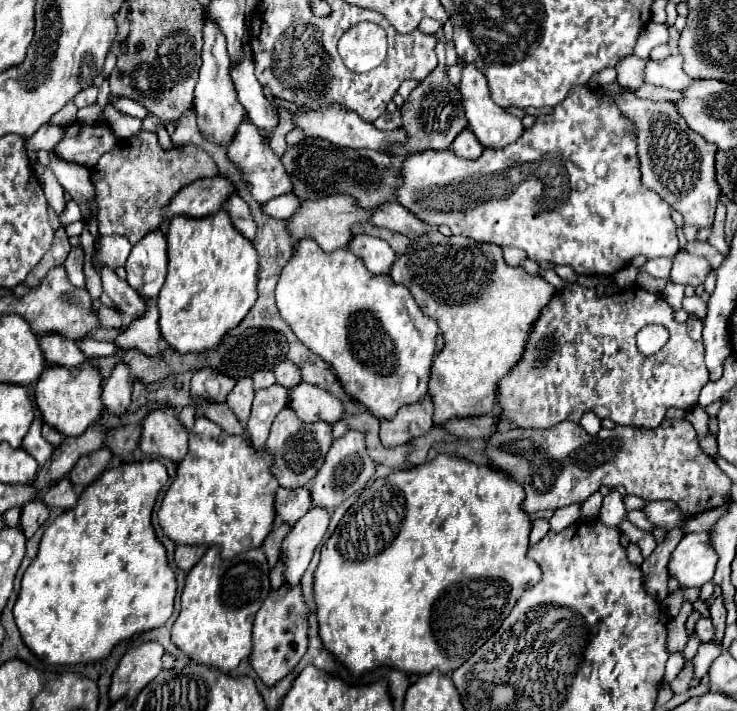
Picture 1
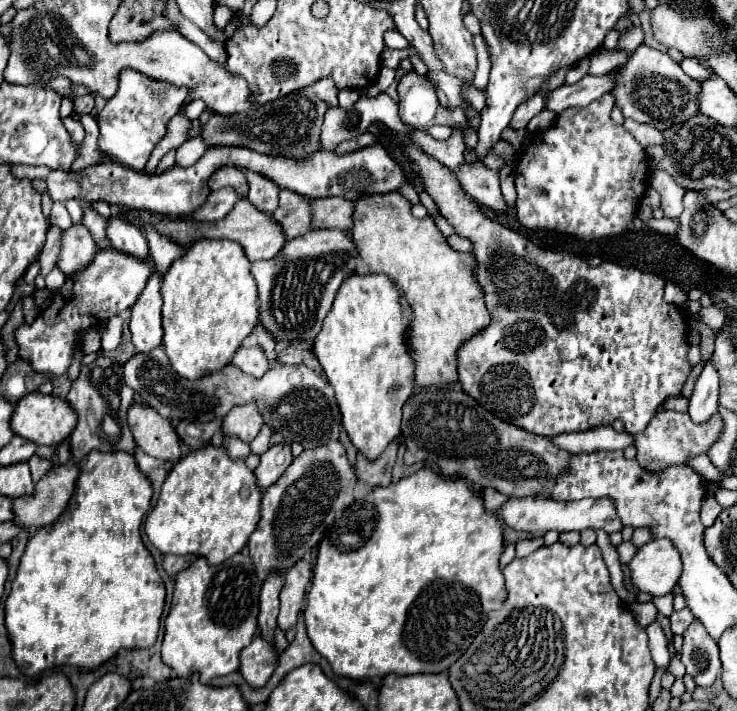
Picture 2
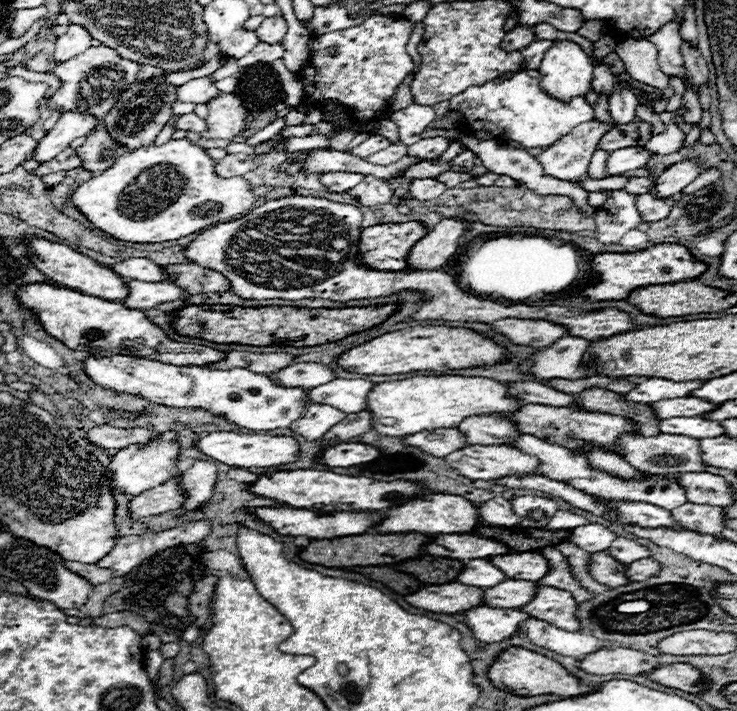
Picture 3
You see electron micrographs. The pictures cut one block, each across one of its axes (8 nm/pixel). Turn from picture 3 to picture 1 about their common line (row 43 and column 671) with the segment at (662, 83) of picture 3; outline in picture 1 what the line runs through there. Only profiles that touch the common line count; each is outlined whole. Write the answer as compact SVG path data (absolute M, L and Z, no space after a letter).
M684 602L680 614L670 618L670 622L668 622L668 652L682 652L682 648L688 644L688 634L686 634L684 622L690 612L692 612L692 602Z

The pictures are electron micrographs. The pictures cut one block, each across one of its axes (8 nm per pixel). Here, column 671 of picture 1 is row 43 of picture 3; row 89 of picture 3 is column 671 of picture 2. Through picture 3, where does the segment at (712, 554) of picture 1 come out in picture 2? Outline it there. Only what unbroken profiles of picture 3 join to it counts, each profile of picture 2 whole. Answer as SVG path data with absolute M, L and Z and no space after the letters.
M654 540L638 548L634 560L630 562L630 572L638 590L652 596L664 596L672 592L682 574L680 554L676 552L672 540Z

